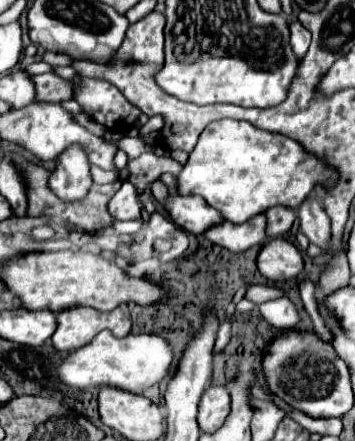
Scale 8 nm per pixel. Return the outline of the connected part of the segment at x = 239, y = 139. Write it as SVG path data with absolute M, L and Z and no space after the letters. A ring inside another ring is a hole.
M221 119L221 121L211 123L201 133L197 147L189 155L189 161L179 175L177 187L181 195L201 195L213 209L221 213L221 217L225 217L225 221L245 223L253 215L265 213L273 205L285 205L289 209L299 209L299 205L309 197L309 193L317 185L329 187L333 185L333 181L337 181L337 171L325 169L325 165L321 165L321 161L317 161L313 153L305 153L305 149L301 149L297 141L285 135L255 129L247 121Z

